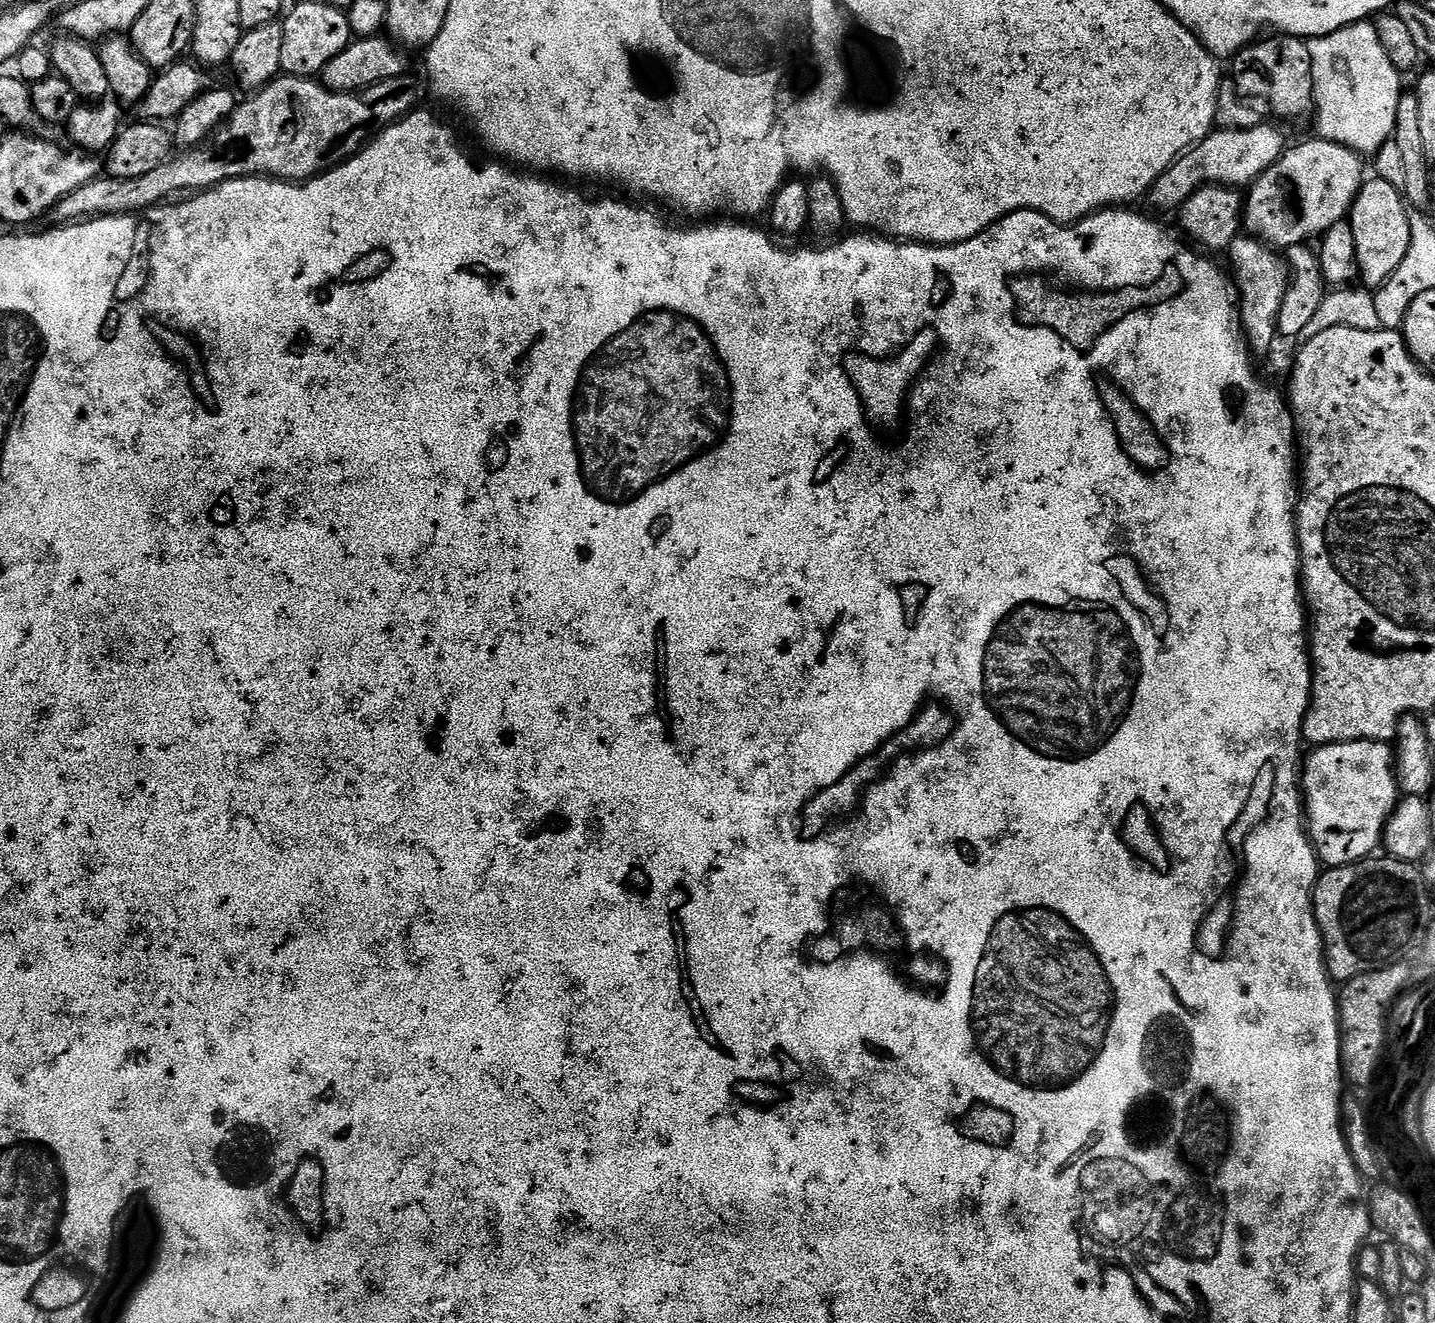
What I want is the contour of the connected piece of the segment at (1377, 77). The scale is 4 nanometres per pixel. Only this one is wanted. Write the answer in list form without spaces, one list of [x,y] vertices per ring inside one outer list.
[[[1361,22],[1329,32],[1326,36],[1317,36],[1308,44],[1308,53],[1312,59],[1312,77],[1314,78],[1314,117],[1320,126],[1319,139],[1332,140],[1359,152],[1361,157],[1368,158],[1384,143],[1393,139],[1398,118],[1398,102],[1402,95],[1400,80],[1402,74],[1390,62],[1386,50],[1376,33],[1372,22]]]

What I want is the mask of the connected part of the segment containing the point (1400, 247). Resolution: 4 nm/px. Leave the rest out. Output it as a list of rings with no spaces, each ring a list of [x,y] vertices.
[[[1367,179],[1350,213],[1354,238],[1359,242],[1361,281],[1370,290],[1380,289],[1402,266],[1411,246],[1408,208],[1401,189],[1382,179]]]

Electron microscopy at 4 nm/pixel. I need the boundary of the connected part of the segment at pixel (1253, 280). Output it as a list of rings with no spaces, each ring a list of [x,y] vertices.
[[[1240,236],[1237,240],[1235,237],[1231,241],[1231,271],[1234,273],[1236,291],[1240,294],[1241,325],[1251,351],[1260,357],[1271,350],[1272,343],[1276,340],[1276,316],[1278,320],[1288,298],[1290,265],[1277,249],[1259,238],[1249,236]]]

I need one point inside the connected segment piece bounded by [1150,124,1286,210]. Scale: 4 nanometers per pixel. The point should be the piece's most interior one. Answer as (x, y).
(1234, 159)

